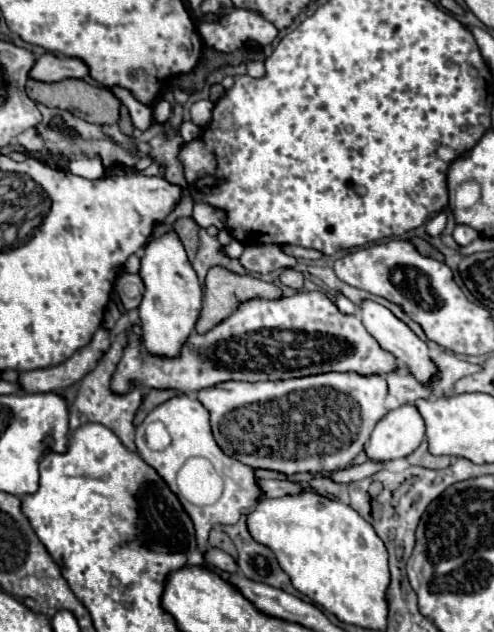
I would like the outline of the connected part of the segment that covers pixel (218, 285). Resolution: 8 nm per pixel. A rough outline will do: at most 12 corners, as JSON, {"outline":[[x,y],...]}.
{"outline":[[209,269],[197,333],[211,331],[245,299],[281,299],[273,283]]}

